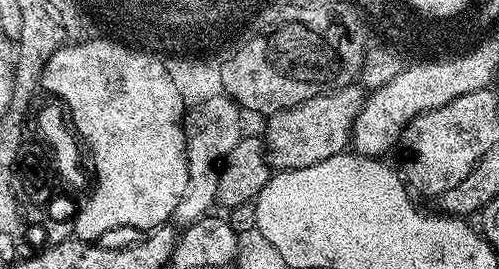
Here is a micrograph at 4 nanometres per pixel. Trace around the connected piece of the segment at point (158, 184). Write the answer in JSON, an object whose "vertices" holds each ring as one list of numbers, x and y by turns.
{"vertices":[[87,43,87,47,71,47,71,51,53,53,43,70,47,75,47,87,59,91,79,118,83,135,89,135,95,146,95,164,98,174,98,192,95,203,74,216,74,238,99,241,106,231,118,227,136,227,139,233,164,226,174,216,177,205,185,193,189,181,187,172,187,146,179,132,179,95,167,79,167,71,155,63,155,59,143,59,123,51,123,47,111,47,111,43]]}

